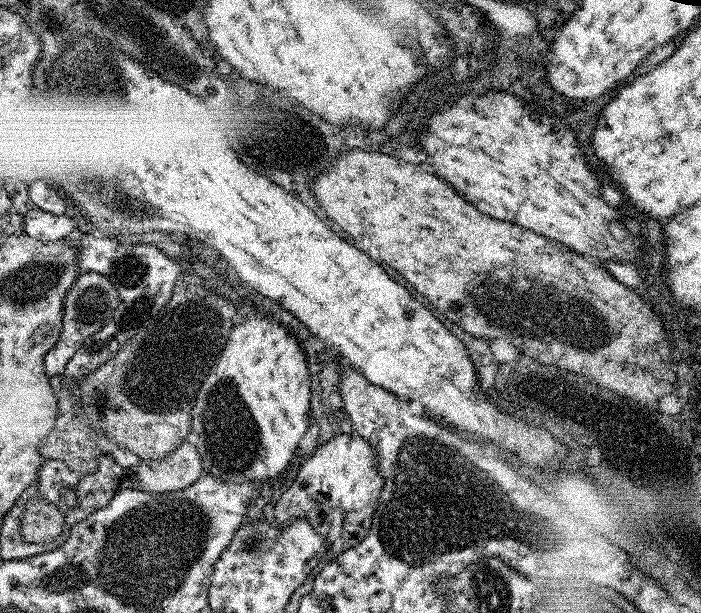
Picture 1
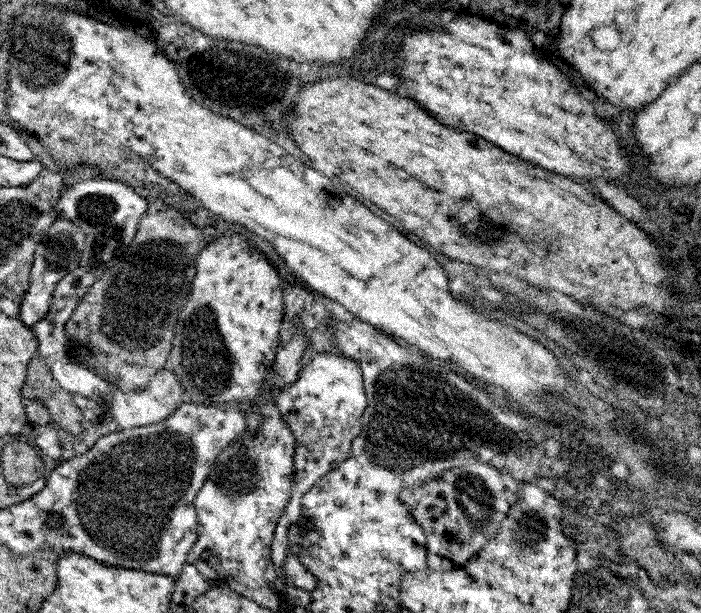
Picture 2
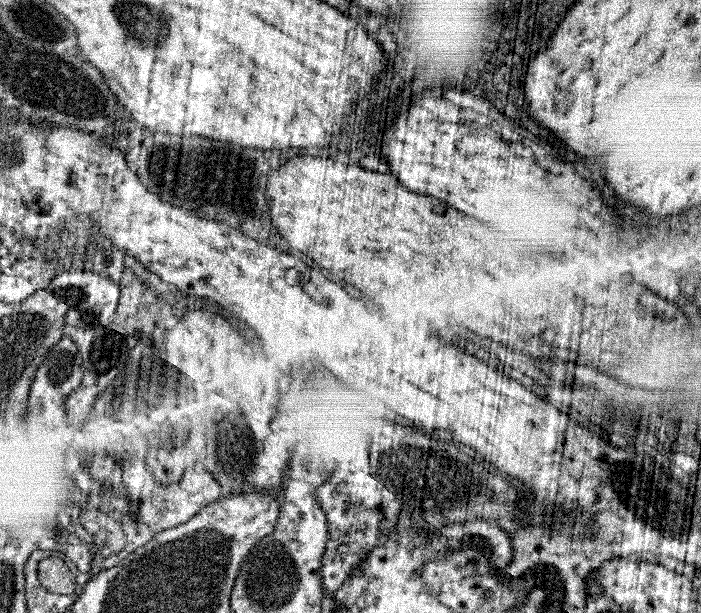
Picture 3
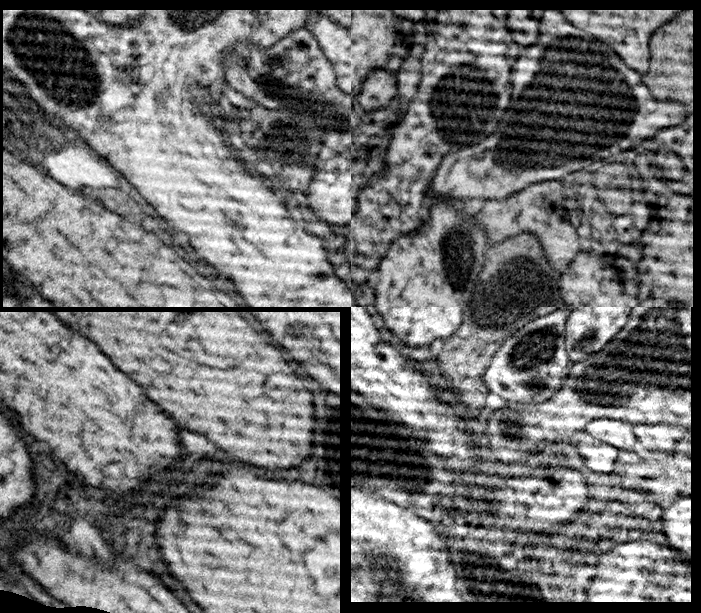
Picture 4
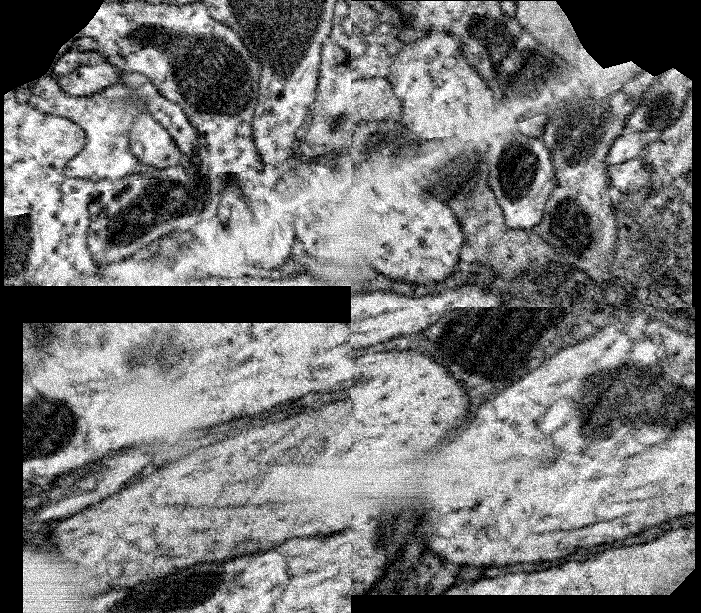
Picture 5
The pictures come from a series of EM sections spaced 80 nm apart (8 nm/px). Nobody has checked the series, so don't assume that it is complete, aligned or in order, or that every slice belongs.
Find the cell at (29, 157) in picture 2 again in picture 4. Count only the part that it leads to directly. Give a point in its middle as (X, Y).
(600, 455)

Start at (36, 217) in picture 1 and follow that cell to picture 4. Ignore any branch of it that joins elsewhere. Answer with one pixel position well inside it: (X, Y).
(621, 434)

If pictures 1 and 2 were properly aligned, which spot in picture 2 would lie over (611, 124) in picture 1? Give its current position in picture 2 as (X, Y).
(560, 32)

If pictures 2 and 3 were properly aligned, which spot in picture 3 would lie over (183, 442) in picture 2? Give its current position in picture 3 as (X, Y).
(214, 544)

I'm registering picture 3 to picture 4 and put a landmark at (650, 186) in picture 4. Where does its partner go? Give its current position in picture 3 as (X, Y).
(69, 548)

